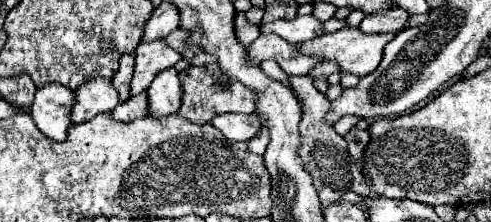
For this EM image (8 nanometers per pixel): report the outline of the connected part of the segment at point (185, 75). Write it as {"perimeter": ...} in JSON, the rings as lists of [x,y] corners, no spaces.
{"perimeter":[[[200,65],[200,67],[188,67],[178,73],[180,85],[182,85],[182,105],[178,109],[178,115],[184,119],[204,125],[212,119],[216,113],[252,113],[256,109],[256,91],[248,89],[240,81],[228,79],[216,65]]]}

